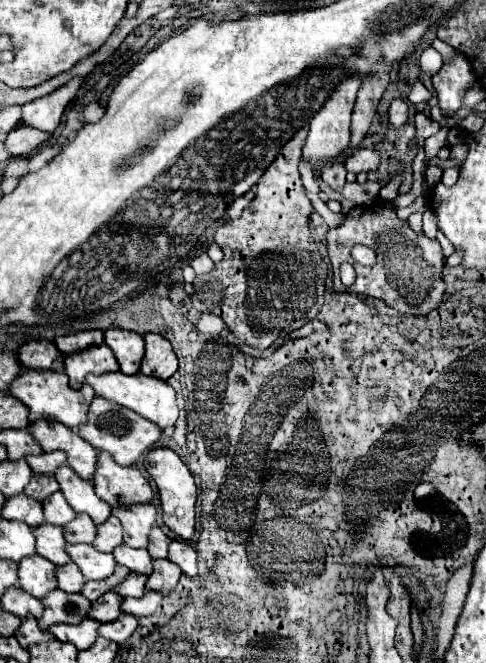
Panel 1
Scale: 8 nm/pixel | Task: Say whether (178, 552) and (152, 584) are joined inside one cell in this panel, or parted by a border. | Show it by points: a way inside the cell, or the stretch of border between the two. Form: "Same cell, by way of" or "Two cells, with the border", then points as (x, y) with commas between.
Two cells, with the border (168, 559), (171, 562), (173, 562), (173, 564), (176, 564), (182, 570), (182, 575), (184, 577)

